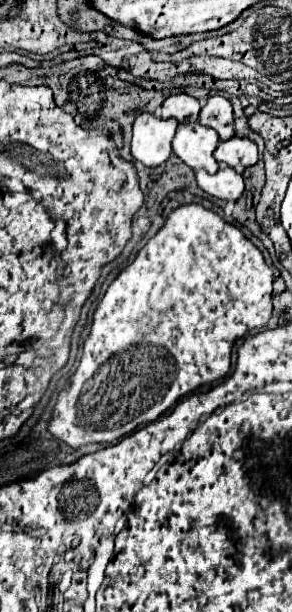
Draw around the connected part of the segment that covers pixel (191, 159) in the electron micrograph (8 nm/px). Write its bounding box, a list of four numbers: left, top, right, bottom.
[173,121,219,173]

